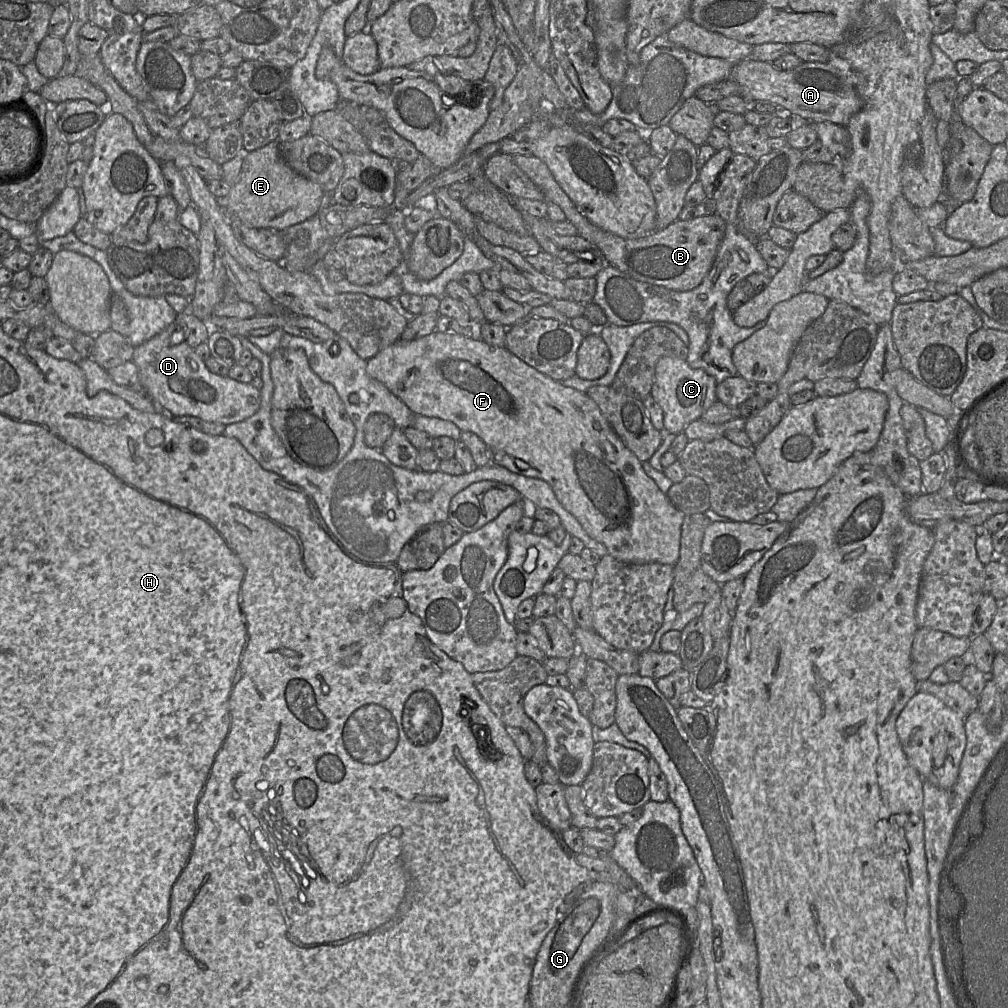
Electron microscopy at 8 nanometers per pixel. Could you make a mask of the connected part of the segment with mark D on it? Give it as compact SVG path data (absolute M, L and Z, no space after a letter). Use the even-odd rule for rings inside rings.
M175 322L134 348L136 364L145 393L168 415L191 415L224 425L243 421L260 408L261 392L251 383L212 373L184 340Z

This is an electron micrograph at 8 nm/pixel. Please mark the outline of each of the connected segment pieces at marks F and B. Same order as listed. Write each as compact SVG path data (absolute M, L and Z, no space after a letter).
M434 331L417 340L405 341L399 339L367 360L366 373L370 378L385 385L415 415L447 420L454 423L461 431L476 434L487 446L491 456L491 463L505 467L519 475L546 481L553 489L563 508L577 519L591 538L602 543L606 547L608 554L613 558L627 563L657 562L671 566L677 563L685 514L670 501L667 494L663 493L656 482L645 473L642 462L624 445L602 415L598 405L586 393L564 386L560 381L551 379L520 360L505 347L491 346L482 339L473 339L457 333L442 333L438 331Z
M513 156L514 163L543 192L545 201L559 206L566 221L575 226L578 236L597 246L609 266L633 279L679 292L699 286L711 270L725 236L726 222L717 213L691 220L676 220L663 229L639 239L625 239L591 223L554 179L547 165L535 156Z

